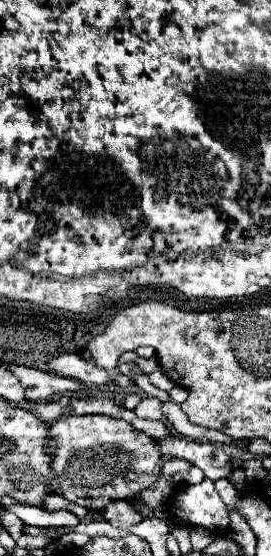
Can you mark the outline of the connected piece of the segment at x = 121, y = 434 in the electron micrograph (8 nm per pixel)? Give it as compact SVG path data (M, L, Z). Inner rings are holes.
M104 414L66 416L50 426L50 434L58 444L58 452L52 462L56 472L54 486L72 502L84 498L86 508L104 510L112 500L132 500L162 476L160 444L126 420ZM136 458L138 478L134 472Z

